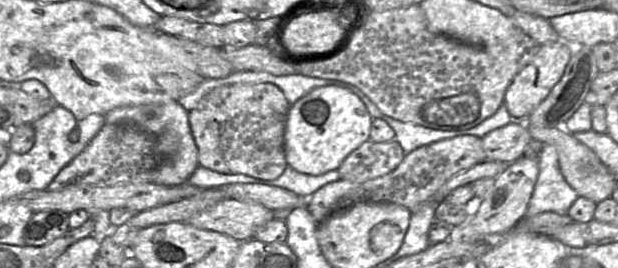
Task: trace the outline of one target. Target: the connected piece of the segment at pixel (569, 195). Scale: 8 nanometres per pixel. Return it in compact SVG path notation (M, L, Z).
M543 145L538 162L539 174L525 217L546 211L567 214L579 195L559 173L552 145Z

